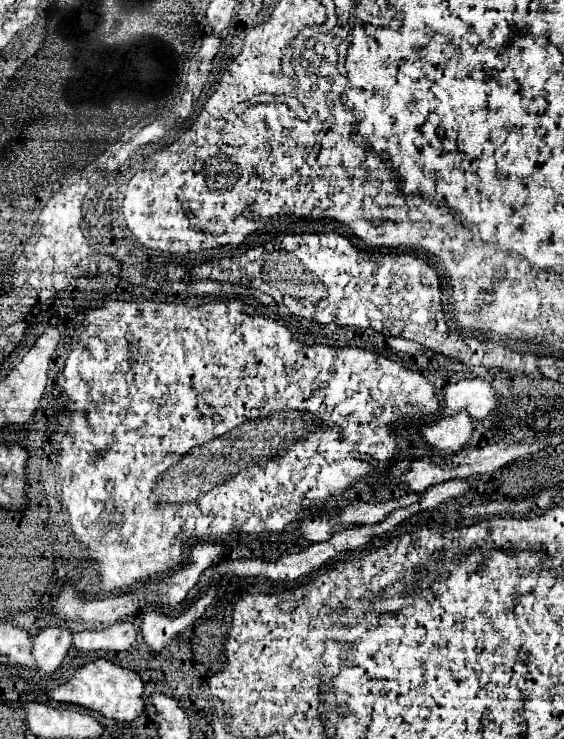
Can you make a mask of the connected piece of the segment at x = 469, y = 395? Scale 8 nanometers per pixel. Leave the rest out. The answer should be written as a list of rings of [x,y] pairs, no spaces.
[[[472,378],[448,384],[444,388],[444,404],[440,412],[450,416],[454,412],[466,410],[474,420],[482,420],[486,416],[494,416],[494,408],[498,406],[500,400],[492,392],[492,386],[480,378]]]

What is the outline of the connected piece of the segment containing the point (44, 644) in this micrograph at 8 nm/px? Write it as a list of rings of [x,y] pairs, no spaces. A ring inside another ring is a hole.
[[[54,624],[34,638],[34,658],[38,664],[38,670],[42,674],[50,674],[56,668],[60,668],[68,648],[72,646],[72,628],[70,624]]]

